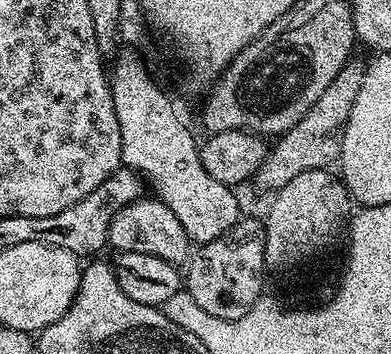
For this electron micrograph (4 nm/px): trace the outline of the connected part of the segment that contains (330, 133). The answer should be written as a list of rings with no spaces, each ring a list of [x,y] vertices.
[[[356,59],[346,62],[342,71],[338,71],[334,77],[334,83],[330,83],[330,87],[326,87],[326,91],[322,91],[322,95],[314,102],[314,107],[310,107],[303,119],[294,123],[294,127],[290,127],[290,131],[286,131],[271,146],[268,158],[255,175],[254,185],[260,189],[277,191],[304,171],[328,169],[339,162],[344,128],[350,119],[350,111],[354,111],[354,99],[358,99],[358,91],[362,91],[364,71],[365,66],[359,65]]]

